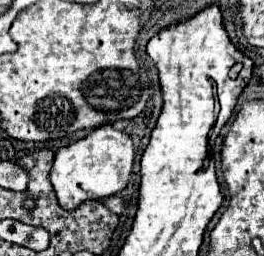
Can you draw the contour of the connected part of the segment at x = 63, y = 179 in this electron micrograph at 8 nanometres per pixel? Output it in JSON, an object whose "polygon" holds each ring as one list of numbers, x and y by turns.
{"polygon":[[101,125,87,137,59,149,51,167,51,183,61,207,75,209,87,199,105,199,119,193,129,183,133,159,135,151,131,137,113,129,113,125]]}

